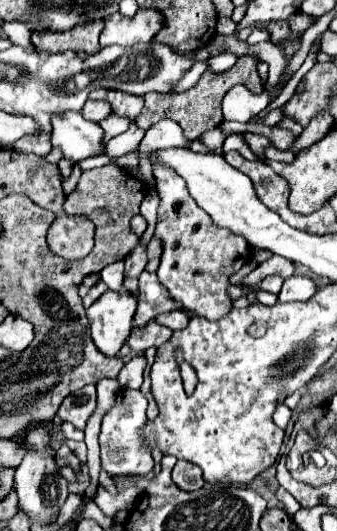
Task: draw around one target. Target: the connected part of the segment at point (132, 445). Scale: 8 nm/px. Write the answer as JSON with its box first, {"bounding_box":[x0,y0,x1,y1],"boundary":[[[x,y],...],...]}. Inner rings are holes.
{"bounding_box":[99,390,153,476],"boundary":[[[121,390],[117,402],[103,417],[99,433],[101,468],[111,476],[145,476],[153,470],[153,454],[143,444],[145,410],[147,398],[139,390]]]}

